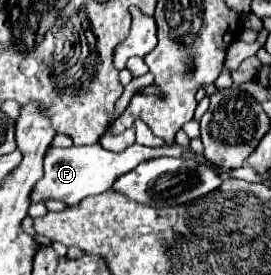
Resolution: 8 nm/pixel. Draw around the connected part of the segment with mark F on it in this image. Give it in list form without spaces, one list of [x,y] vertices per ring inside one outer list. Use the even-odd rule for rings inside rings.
[[[199,138],[191,140],[191,144],[187,148],[183,148],[179,144],[171,144],[171,146],[165,144],[161,148],[147,148],[147,146],[141,146],[141,144],[133,144],[133,146],[129,146],[123,152],[109,152],[101,144],[69,146],[69,148],[49,148],[47,150],[49,156],[45,158],[45,176],[35,186],[35,192],[31,194],[31,202],[43,202],[47,198],[55,198],[55,200],[65,202],[67,206],[75,206],[75,204],[79,204],[87,196],[95,196],[95,194],[107,192],[115,184],[115,180],[119,176],[131,172],[141,162],[151,160],[151,158],[159,158],[159,156],[181,158],[187,150],[195,152],[195,154],[201,154],[203,152],[201,140]]]

